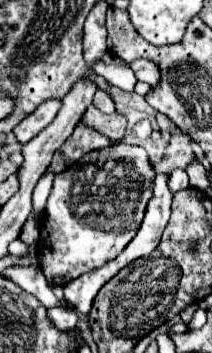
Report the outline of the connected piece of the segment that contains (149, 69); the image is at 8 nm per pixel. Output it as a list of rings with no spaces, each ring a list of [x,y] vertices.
[[[135,60],[135,62],[131,64],[131,68],[133,68],[137,80],[147,82],[147,84],[153,86],[153,88],[155,88],[155,84],[161,80],[161,70],[159,70],[159,66],[157,66],[155,62],[149,62],[149,60]]]

